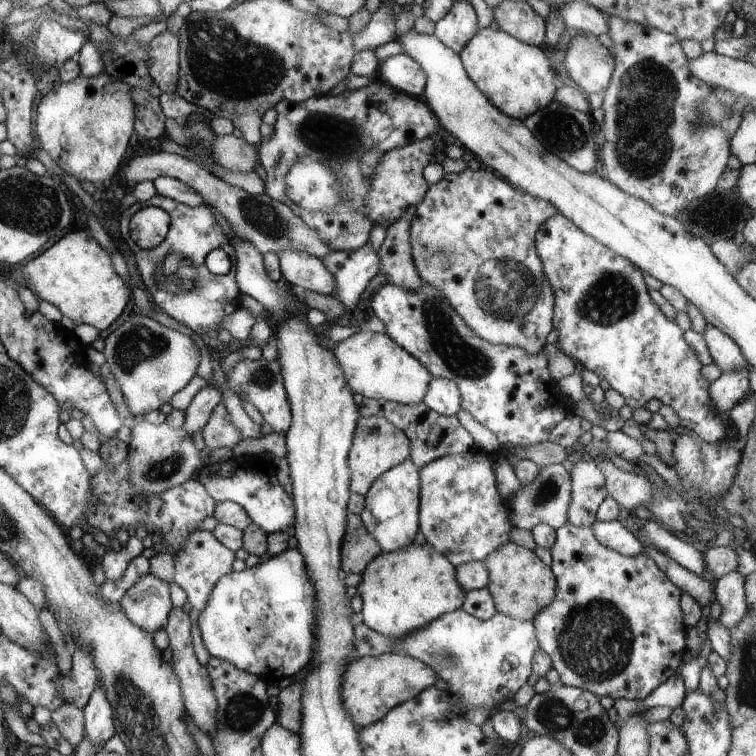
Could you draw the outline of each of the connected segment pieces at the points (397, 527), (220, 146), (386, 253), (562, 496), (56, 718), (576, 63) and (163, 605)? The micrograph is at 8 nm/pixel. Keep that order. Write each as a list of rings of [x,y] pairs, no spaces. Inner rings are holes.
[[[410,458],[398,464],[391,471],[384,472],[365,496],[365,508],[360,514],[367,532],[379,542],[383,553],[400,552],[411,547],[419,532],[419,466]]]
[[[217,136],[212,150],[214,162],[233,172],[261,170],[258,147],[236,136]]]
[[[410,207],[404,212],[404,216],[400,216],[400,220],[388,226],[386,239],[378,250],[380,256],[378,276],[386,275],[386,284],[396,284],[410,292],[418,292],[422,288],[423,280],[414,266],[410,250],[412,218],[414,218],[414,207]]]
[[[562,464],[549,465],[540,469],[538,477],[530,484],[522,484],[521,490],[516,494],[512,494],[509,498],[509,507],[512,508],[510,514],[510,524],[519,529],[532,531],[534,526],[538,524],[548,524],[551,528],[558,530],[568,523],[568,506],[571,500],[571,482],[570,476],[566,468]]]
[[[62,704],[51,712],[52,723],[56,725],[62,737],[74,748],[84,740],[85,717],[82,708],[76,708],[74,704]]]
[[[584,33],[577,34],[570,43],[565,62],[570,78],[587,97],[594,93],[603,94],[611,83],[612,72],[615,71],[615,58],[608,52],[608,48],[602,46],[596,36]]]
[[[152,572],[144,574],[118,603],[132,624],[144,628],[152,636],[164,629],[173,608],[168,584]]]

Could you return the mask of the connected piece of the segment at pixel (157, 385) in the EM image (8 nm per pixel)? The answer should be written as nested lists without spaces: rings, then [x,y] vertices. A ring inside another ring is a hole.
[[[143,313],[140,316],[132,316],[124,322],[118,330],[114,330],[106,339],[106,347],[102,351],[106,355],[106,363],[110,366],[110,372],[114,380],[118,382],[128,411],[133,418],[138,414],[147,415],[148,412],[159,410],[162,404],[169,404],[172,396],[180,392],[195,376],[201,361],[201,350],[196,342],[181,332],[166,328],[166,326],[154,321],[153,318]]]

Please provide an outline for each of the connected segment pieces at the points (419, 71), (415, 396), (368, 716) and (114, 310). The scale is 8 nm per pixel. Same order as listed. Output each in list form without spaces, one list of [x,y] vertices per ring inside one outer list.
[[[406,54],[390,56],[381,62],[378,78],[399,92],[420,97],[427,87],[427,74],[414,58]]]
[[[365,328],[346,340],[337,342],[333,350],[330,348],[330,352],[342,366],[352,392],[359,393],[364,398],[402,405],[421,404],[434,379],[430,370],[398,342],[387,334],[376,334]]]
[[[398,648],[398,652],[385,653],[383,656],[364,656],[352,661],[347,674],[344,675],[343,698],[348,712],[355,718],[360,729],[379,723],[406,700],[415,698],[420,692],[434,686],[439,674],[422,660],[406,656],[406,652]]]
[[[79,229],[45,249],[40,256],[19,266],[18,272],[28,280],[30,290],[38,300],[53,304],[74,326],[86,324],[97,330],[106,330],[126,310],[133,290],[116,274],[110,256],[100,244]]]

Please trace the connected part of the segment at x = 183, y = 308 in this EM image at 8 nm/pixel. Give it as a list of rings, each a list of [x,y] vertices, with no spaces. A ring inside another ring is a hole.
[[[157,194],[146,202],[134,202],[120,214],[120,234],[124,242],[134,251],[138,271],[148,290],[149,300],[156,310],[166,313],[199,336],[207,334],[208,338],[215,336],[223,320],[238,309],[236,300],[240,296],[240,290],[236,286],[234,246],[231,246],[231,241],[217,223],[209,205],[202,204],[190,208],[171,200],[170,197]],[[150,206],[166,209],[170,219],[170,231],[159,246],[145,250],[132,241],[129,224],[136,212]],[[214,248],[222,248],[232,260],[232,270],[226,275],[214,275],[204,266],[206,256]]]

